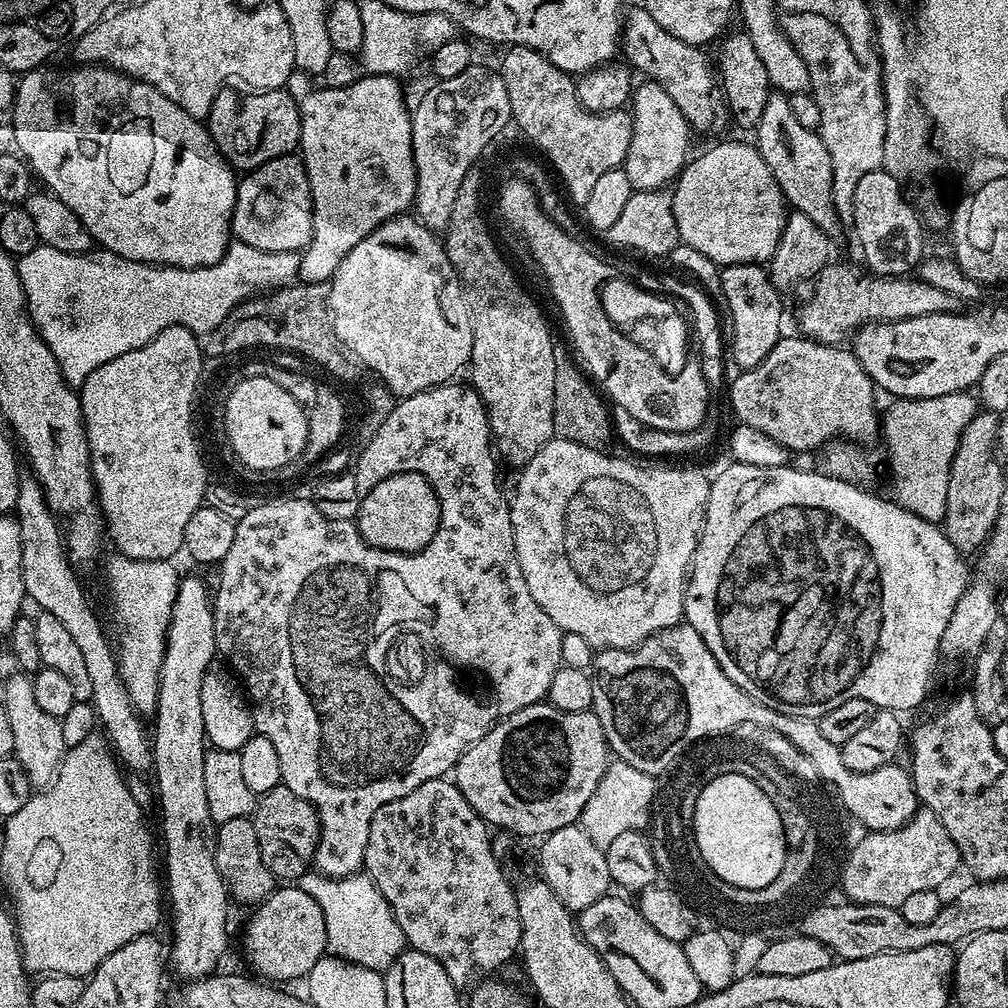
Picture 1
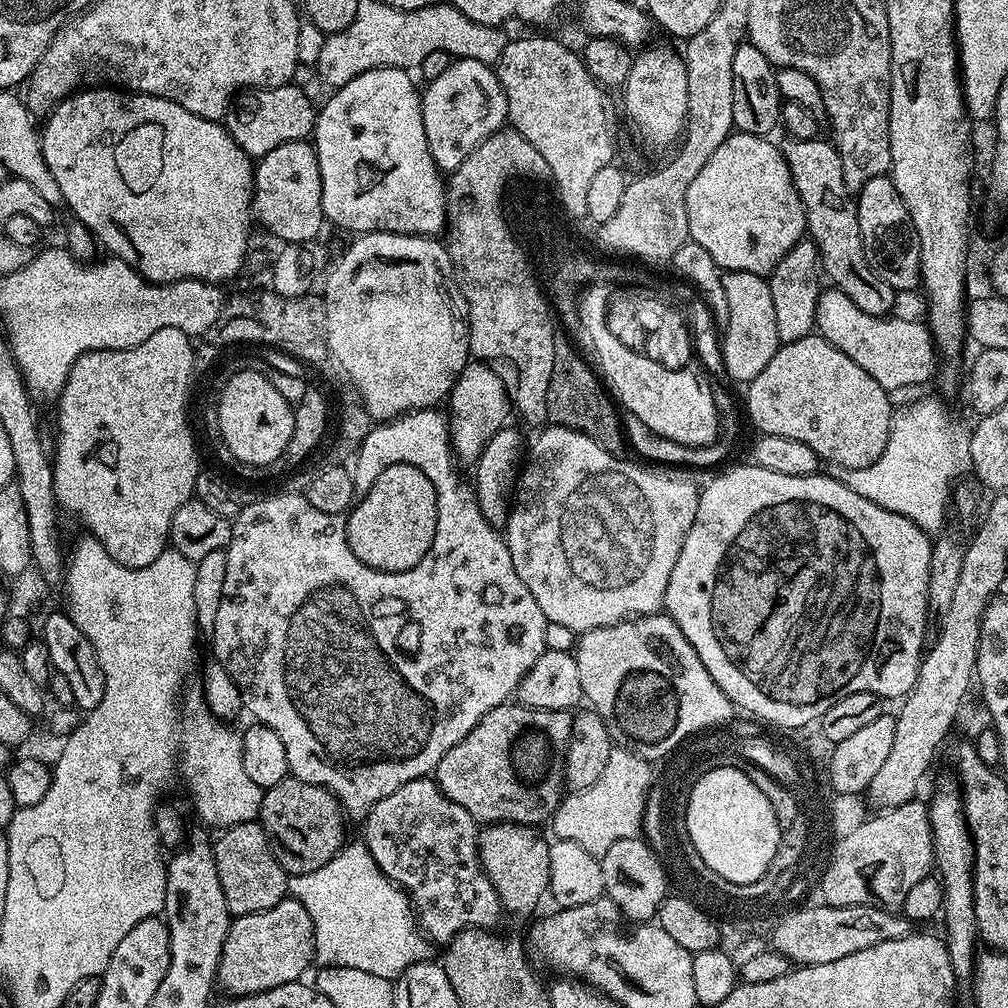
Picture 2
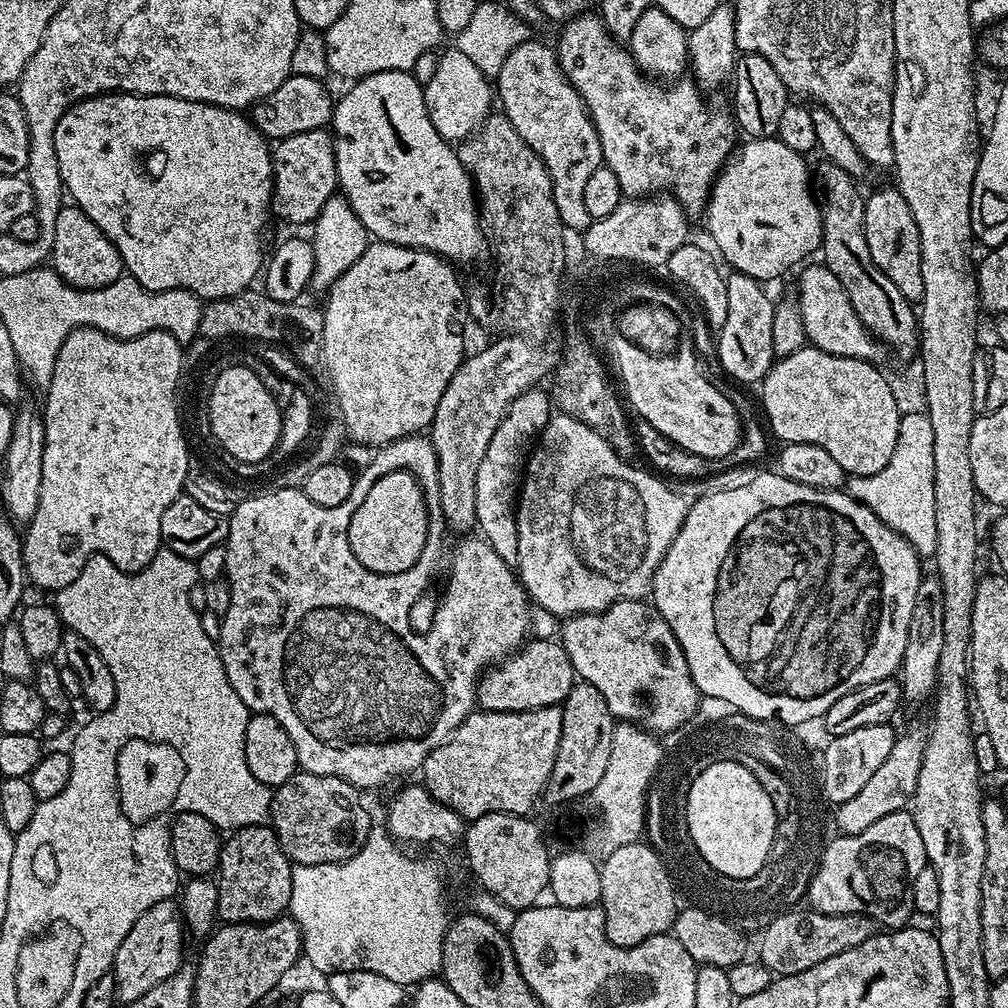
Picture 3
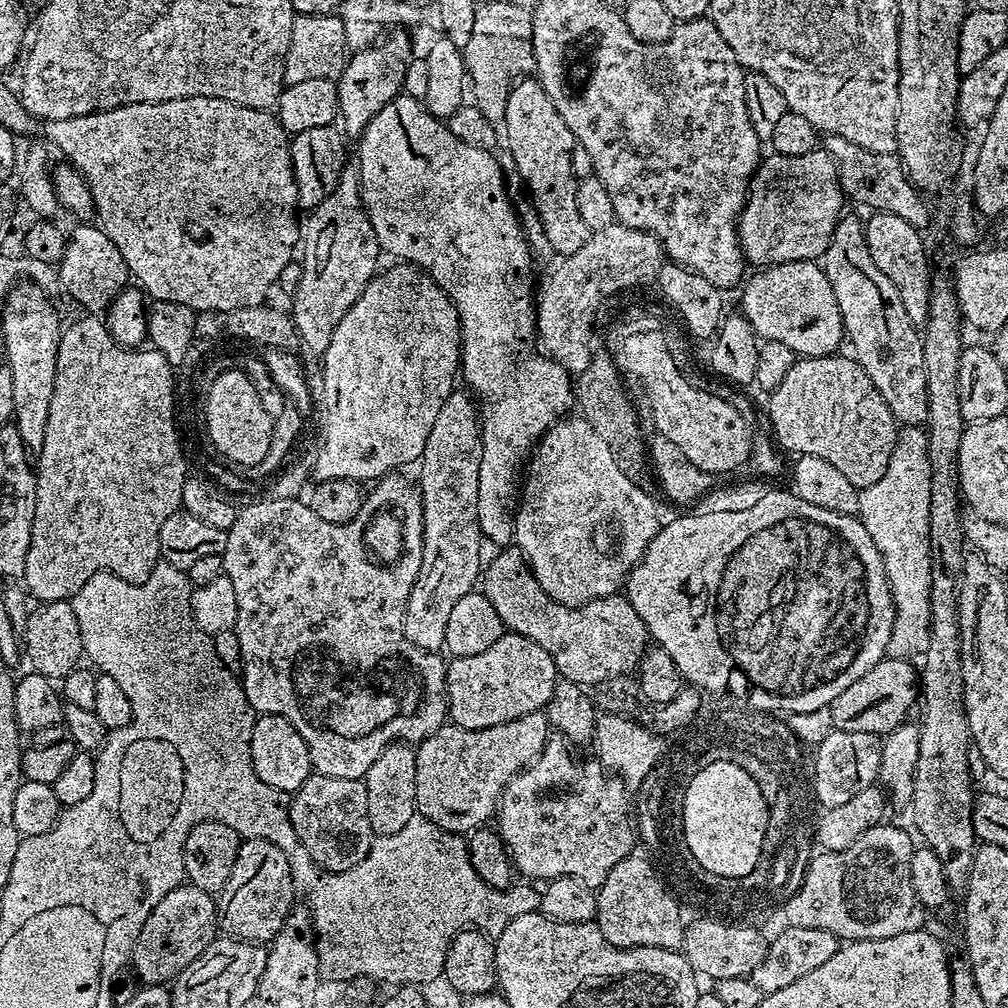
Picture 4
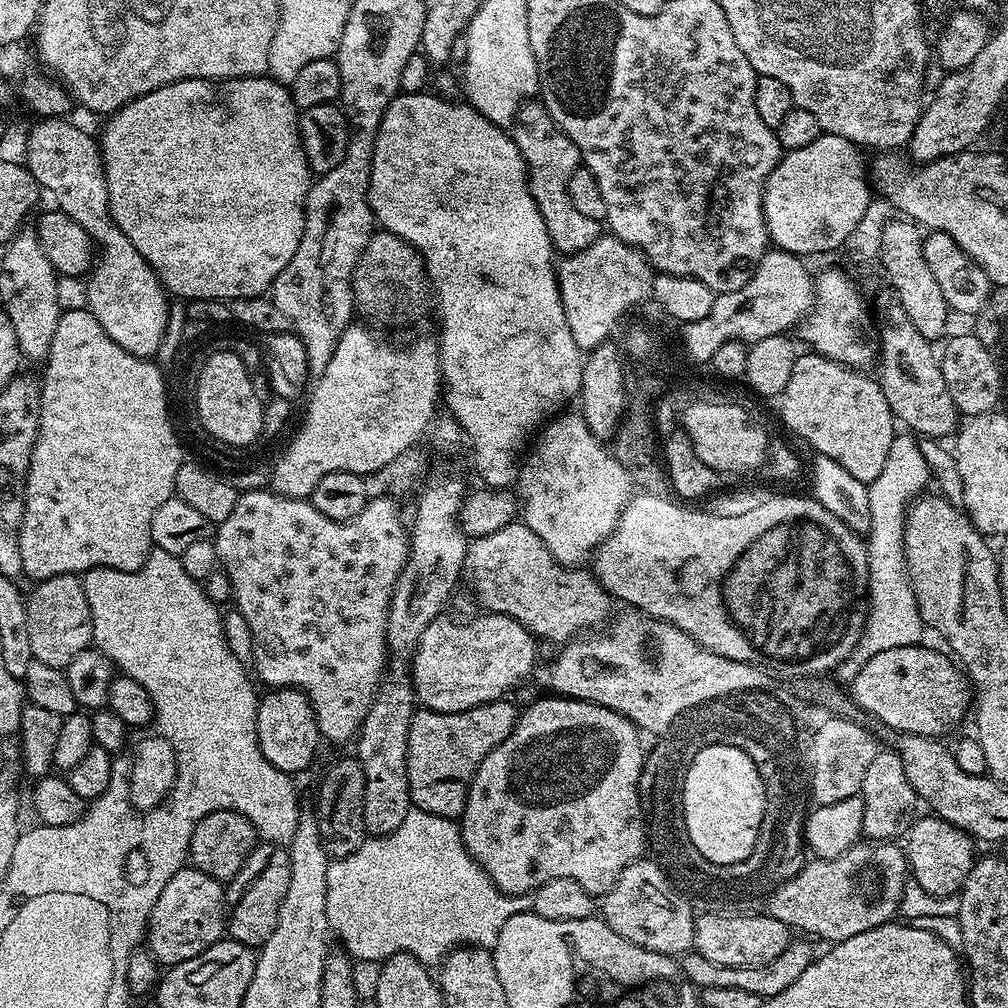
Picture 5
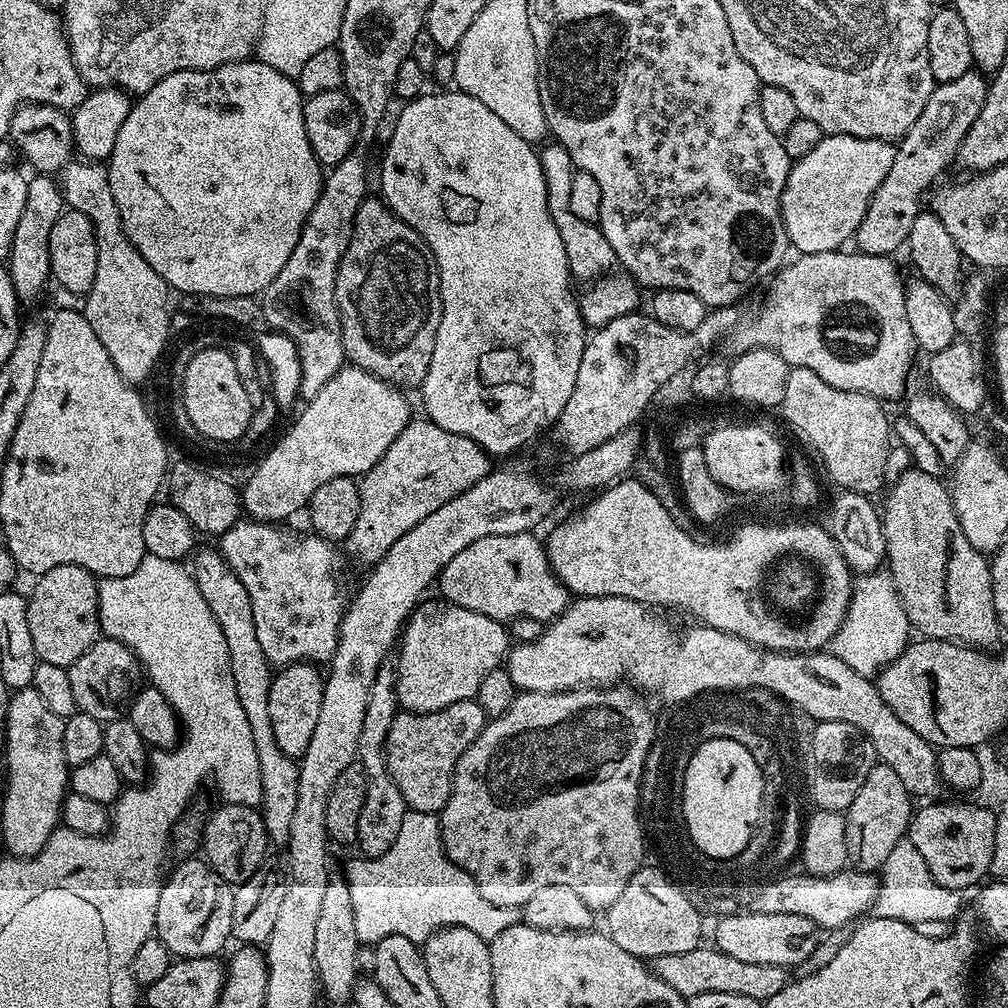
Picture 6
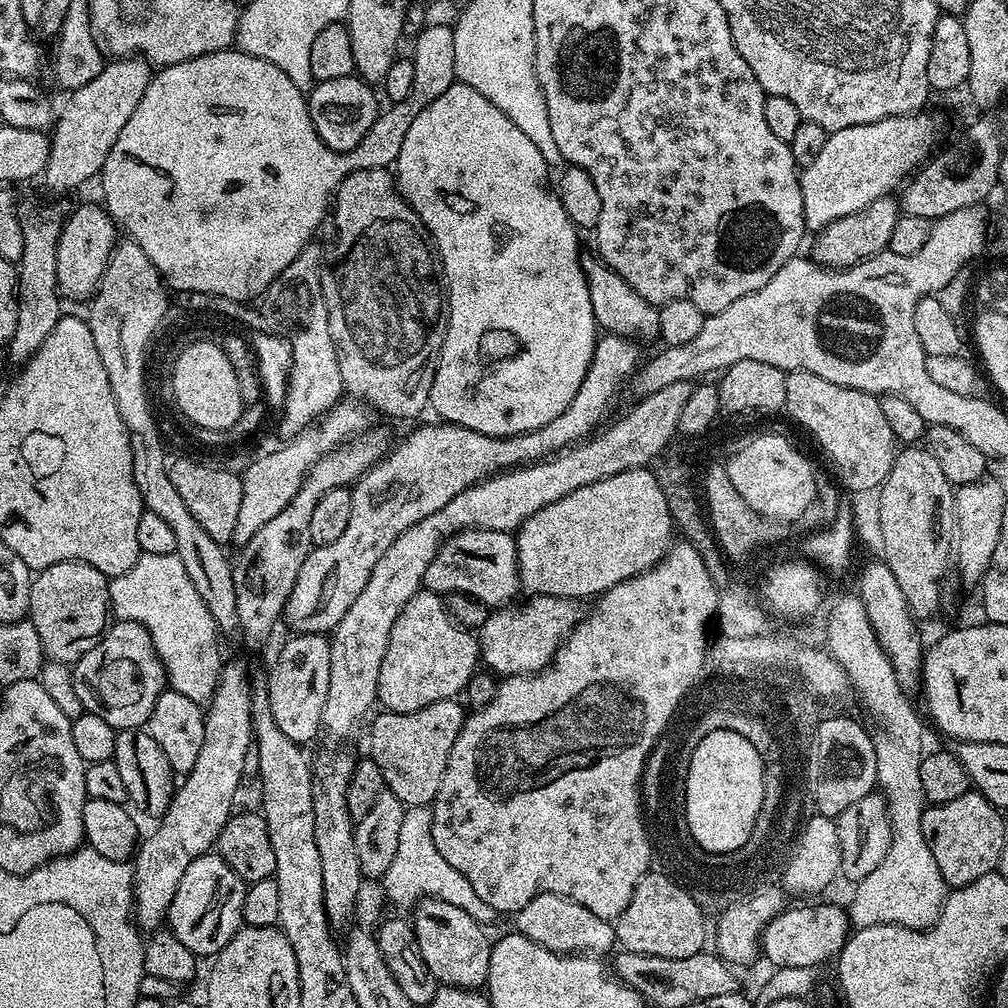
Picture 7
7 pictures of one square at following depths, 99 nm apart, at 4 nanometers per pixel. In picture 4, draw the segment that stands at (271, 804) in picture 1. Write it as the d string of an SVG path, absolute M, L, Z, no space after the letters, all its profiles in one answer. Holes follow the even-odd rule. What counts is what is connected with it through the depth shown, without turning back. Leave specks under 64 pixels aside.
M313 771L306 782L291 793L287 806L294 834L298 834L314 862L323 869L344 871L363 859L370 850L374 833L370 826L370 814L366 810L363 779L352 774Z

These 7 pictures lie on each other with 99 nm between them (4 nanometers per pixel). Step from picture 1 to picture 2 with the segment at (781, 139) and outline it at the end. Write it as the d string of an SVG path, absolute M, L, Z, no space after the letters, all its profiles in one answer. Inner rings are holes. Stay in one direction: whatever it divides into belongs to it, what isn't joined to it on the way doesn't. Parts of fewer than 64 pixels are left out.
M828 138L815 140L787 141L782 151L790 166L790 174L794 178L794 186L798 190L798 198L804 207L804 222L807 235L816 244L820 252L820 263L825 277L828 276L833 285L858 306L858 310L866 310L866 314L887 317L888 312L896 304L898 293L890 287L870 266L866 258L866 250L862 246L862 230L858 230L856 202L853 193L846 186L846 178L842 174L842 160L835 143Z

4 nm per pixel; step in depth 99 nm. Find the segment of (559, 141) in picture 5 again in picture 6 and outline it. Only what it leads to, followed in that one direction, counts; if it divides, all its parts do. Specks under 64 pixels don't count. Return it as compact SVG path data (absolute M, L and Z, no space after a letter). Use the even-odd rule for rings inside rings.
M548 142L539 149L538 155L546 178L546 206L550 210L550 218L554 218L554 226L558 226L558 234L562 234L562 247L566 250L569 273L576 282L599 281L605 273L617 267L616 255L606 234L602 234L599 223L582 222L582 218L577 218L574 210L570 210L570 182L574 171L570 154L566 154L561 144Z

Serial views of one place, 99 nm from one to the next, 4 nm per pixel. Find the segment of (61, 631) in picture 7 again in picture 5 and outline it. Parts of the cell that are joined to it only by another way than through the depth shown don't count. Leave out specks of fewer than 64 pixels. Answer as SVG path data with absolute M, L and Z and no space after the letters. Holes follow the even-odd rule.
M55 576L39 581L27 597L28 617L26 630L30 630L30 650L33 660L46 662L46 666L67 669L78 654L92 644L92 615L90 602L86 602L83 579L75 576Z

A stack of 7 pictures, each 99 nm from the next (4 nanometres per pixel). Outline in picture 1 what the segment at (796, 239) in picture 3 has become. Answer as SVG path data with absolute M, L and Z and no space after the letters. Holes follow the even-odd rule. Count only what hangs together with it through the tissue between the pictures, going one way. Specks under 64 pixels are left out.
M728 140L725 144L716 144L706 149L697 160L689 159L683 171L676 176L671 194L674 222L678 226L680 240L706 254L706 258L718 266L764 264L772 259L778 238L782 236L786 201L778 182L774 182L774 174L770 174L770 166L766 166L755 143L743 144L740 140Z

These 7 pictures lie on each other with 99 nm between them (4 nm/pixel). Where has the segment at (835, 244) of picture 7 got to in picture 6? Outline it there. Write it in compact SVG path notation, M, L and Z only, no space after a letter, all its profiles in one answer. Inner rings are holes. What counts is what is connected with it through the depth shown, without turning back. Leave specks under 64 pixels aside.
M976 70L962 74L962 78L954 78L954 82L936 84L933 87L926 106L922 106L922 114L918 114L914 126L910 126L910 130L906 130L906 134L900 137L896 144L894 166L890 166L890 174L886 174L882 186L878 186L878 190L874 190L870 198L866 214L854 237L855 247L859 251L871 256L891 257L896 254L892 252L898 251L899 248L901 251L907 245L910 226L914 226L914 218L918 218L918 214L922 211L920 199L923 198L924 191L926 196L929 189L941 179L939 176L948 167L953 167L958 150L962 146L962 138L966 138L970 126L974 126L974 118L978 118L978 113L982 110L982 102L986 102L987 93L988 80Z

